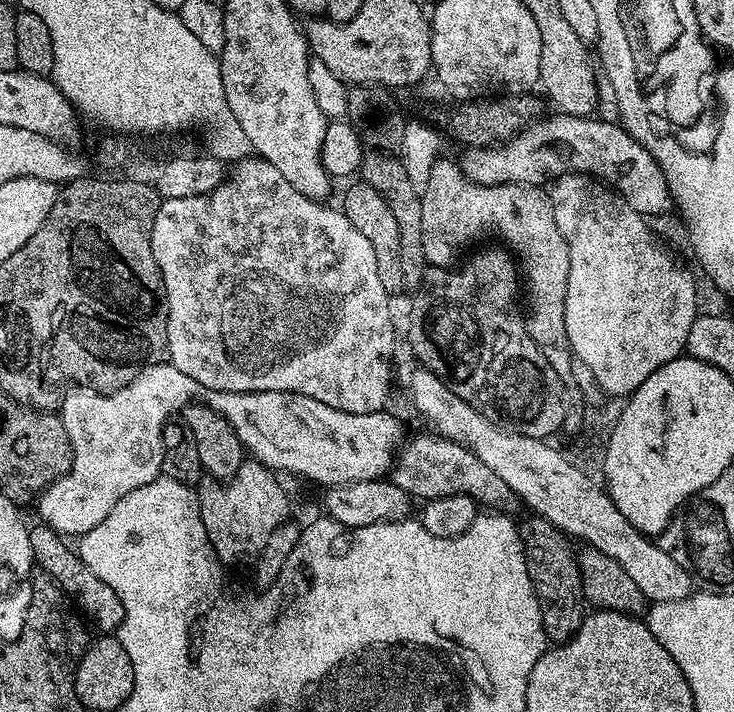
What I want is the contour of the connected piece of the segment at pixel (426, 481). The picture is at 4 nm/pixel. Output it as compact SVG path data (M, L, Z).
M416 436L407 439L397 451L396 459L389 471L389 479L399 489L406 490L409 496L420 502L437 500L454 494L462 494L475 500L477 505L488 510L508 510L514 503L510 486L482 462L468 448L458 442L447 440L445 436Z

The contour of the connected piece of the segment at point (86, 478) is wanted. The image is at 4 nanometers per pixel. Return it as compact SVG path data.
M171 362L151 364L117 392L98 392L91 386L76 386L65 392L58 415L72 443L72 465L65 476L40 493L39 519L65 538L79 538L94 530L130 490L138 490L161 475L164 425L201 392L200 384L186 378Z

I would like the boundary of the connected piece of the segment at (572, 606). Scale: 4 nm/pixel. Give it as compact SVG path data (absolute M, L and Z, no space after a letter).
M529 515L529 520L520 520L520 541L524 547L526 570L530 574L530 582L534 586L534 594L538 598L538 606L542 610L542 626L553 645L565 644L582 626L586 615L584 587L580 577L580 562L573 541L565 536L558 526Z

